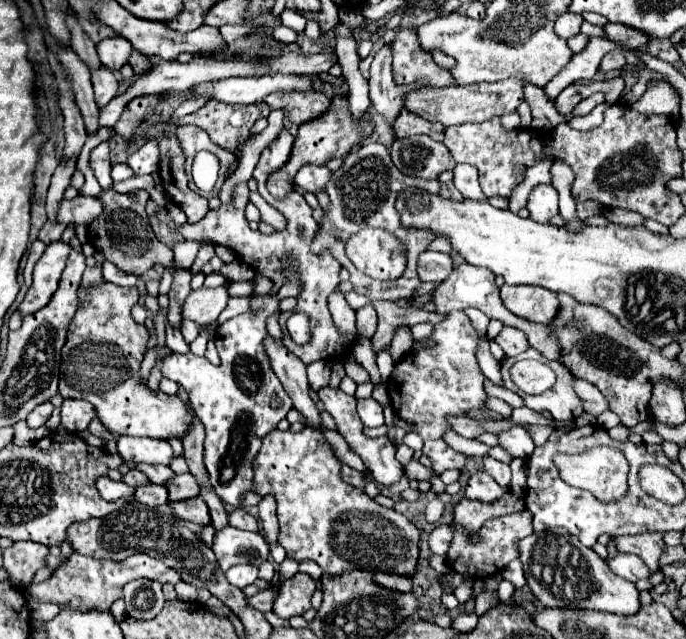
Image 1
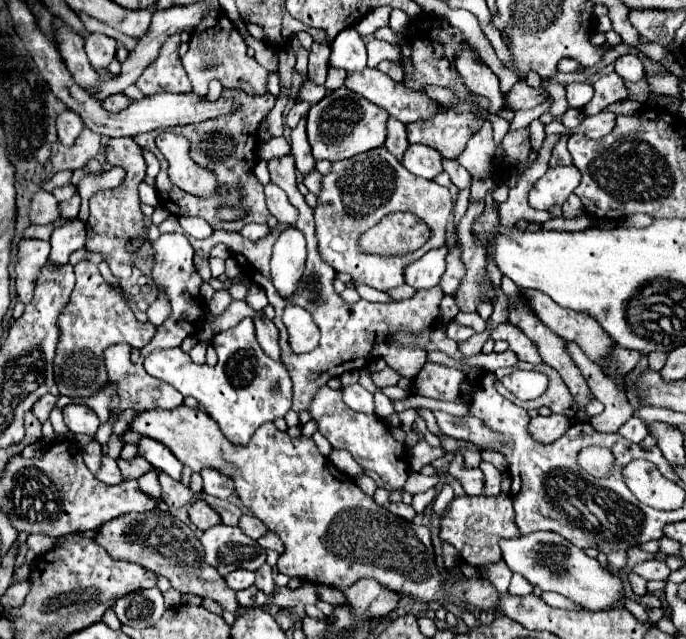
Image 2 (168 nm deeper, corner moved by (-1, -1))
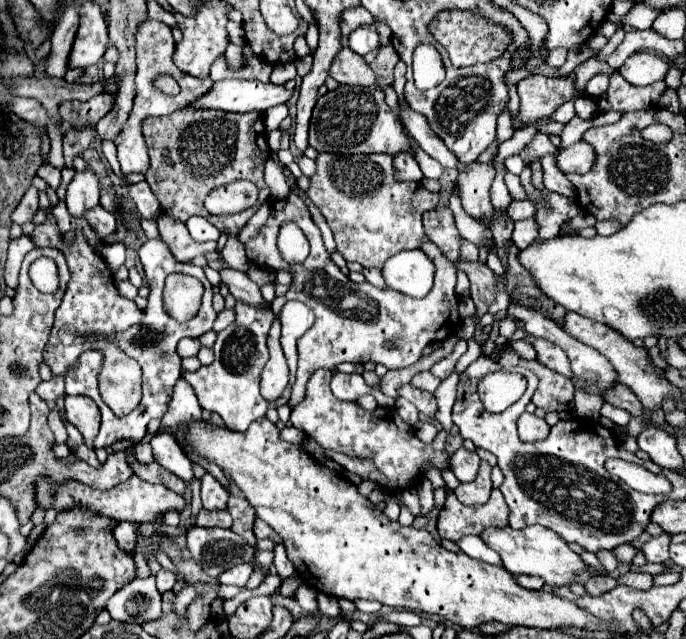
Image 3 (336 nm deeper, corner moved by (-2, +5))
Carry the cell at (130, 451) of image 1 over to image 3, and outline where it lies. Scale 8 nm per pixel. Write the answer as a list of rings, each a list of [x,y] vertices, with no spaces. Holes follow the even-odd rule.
[[[159,432],[151,440],[151,446],[153,446],[153,458],[163,468],[167,468],[169,472],[173,472],[185,482],[191,482],[195,478],[193,464],[187,458],[187,454],[181,450],[181,444],[175,440],[175,436],[165,436],[163,432]]]

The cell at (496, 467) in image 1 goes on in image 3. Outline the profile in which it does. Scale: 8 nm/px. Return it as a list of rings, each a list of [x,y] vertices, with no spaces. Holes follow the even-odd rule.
[[[483,460],[481,468],[477,472],[477,478],[473,482],[467,484],[459,484],[455,490],[455,496],[463,502],[463,504],[485,504],[489,500],[491,494],[491,466]]]

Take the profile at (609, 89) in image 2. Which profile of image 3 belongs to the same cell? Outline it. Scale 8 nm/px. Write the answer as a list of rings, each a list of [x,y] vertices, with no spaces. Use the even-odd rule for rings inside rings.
[[[613,74],[607,92],[597,98],[597,106],[601,112],[639,112],[655,106],[665,88],[665,82],[651,84],[649,88],[633,88],[633,84],[629,84],[621,74]]]

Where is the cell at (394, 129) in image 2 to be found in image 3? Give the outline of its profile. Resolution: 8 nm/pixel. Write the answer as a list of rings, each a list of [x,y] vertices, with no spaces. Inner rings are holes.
[[[405,154],[395,156],[393,168],[395,168],[395,180],[397,182],[421,182],[421,178],[423,178],[417,160],[411,156],[405,156]]]

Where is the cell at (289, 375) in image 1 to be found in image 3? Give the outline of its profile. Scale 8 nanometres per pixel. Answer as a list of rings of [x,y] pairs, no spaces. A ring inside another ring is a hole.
[[[227,266],[227,268],[219,270],[219,276],[221,276],[221,282],[229,288],[229,292],[237,300],[245,300],[245,302],[255,304],[255,306],[259,306],[263,302],[259,286],[245,272],[239,272],[239,270],[233,270]]]

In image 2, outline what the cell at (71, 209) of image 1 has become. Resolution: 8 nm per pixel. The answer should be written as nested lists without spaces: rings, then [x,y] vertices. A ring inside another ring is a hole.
[[[40,190],[34,194],[32,198],[32,210],[30,210],[30,222],[32,224],[54,224],[60,218],[60,204],[56,202],[56,198],[46,192]]]

